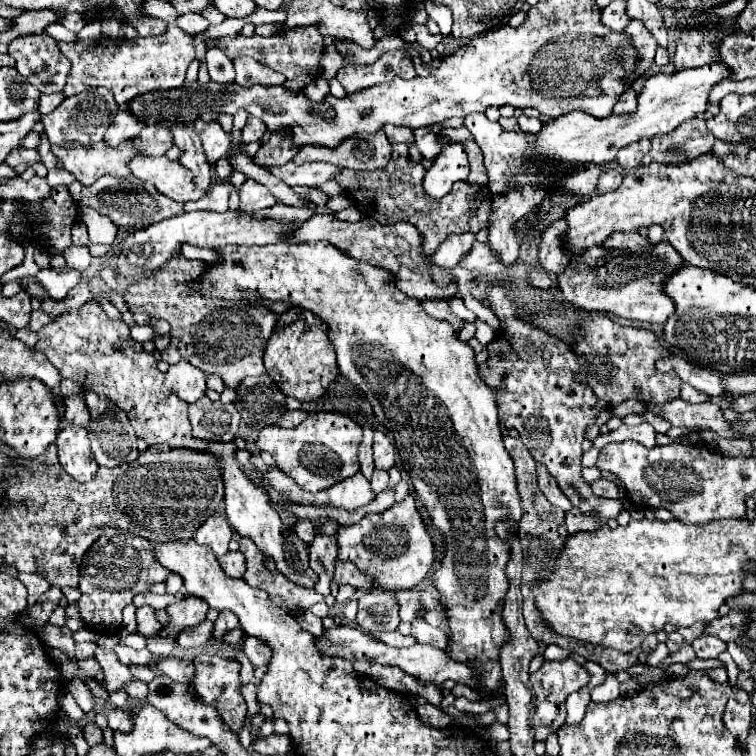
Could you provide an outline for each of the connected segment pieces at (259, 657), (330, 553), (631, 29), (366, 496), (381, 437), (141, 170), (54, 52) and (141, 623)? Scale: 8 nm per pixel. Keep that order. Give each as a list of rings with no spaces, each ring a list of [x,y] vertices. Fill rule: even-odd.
[[[249,636],[243,642],[243,652],[251,660],[253,666],[265,666],[271,660],[271,646],[269,644],[263,644],[263,640],[253,638],[253,636]]]
[[[319,530],[315,532],[313,544],[309,546],[309,556],[311,556],[311,564],[319,574],[319,582],[315,586],[315,590],[323,596],[329,594],[329,582],[333,578],[333,568],[335,568],[335,558],[337,558],[337,538],[335,534],[319,534]]]
[[[631,20],[625,30],[627,30],[627,34],[633,36],[633,46],[635,46],[637,52],[639,52],[637,68],[635,68],[635,72],[631,74],[631,80],[637,80],[639,76],[643,76],[643,74],[651,68],[653,56],[655,56],[655,50],[657,50],[657,40],[655,40],[653,34],[643,26],[641,20]]]
[[[357,472],[349,480],[343,480],[341,484],[335,484],[331,488],[331,498],[335,500],[335,508],[355,510],[361,506],[367,506],[375,500],[375,492],[371,490],[371,482]]]
[[[377,430],[373,436],[373,458],[377,468],[389,470],[395,464],[395,446],[385,432]]]
[[[137,156],[129,162],[133,176],[151,182],[161,194],[177,200],[199,200],[205,190],[193,184],[193,176],[181,162],[171,162],[167,156]]]
[[[47,32],[25,34],[9,42],[9,54],[15,58],[15,68],[23,78],[43,94],[63,90],[71,64],[61,54],[57,40]]]
[[[141,606],[137,608],[137,632],[141,636],[153,636],[161,630],[161,622],[155,616],[155,608],[151,606]]]

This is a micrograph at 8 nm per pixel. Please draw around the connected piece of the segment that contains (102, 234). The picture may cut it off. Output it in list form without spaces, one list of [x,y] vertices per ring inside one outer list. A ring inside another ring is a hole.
[[[85,208],[81,210],[81,220],[89,228],[91,244],[113,244],[119,228],[105,214],[97,214],[95,210]]]

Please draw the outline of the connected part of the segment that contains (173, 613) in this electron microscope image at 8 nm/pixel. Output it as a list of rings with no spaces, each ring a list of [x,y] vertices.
[[[185,596],[179,602],[173,602],[167,606],[167,612],[171,616],[171,624],[165,626],[159,636],[167,638],[167,640],[175,640],[177,634],[181,632],[181,628],[189,628],[189,626],[197,626],[205,620],[209,604],[205,604],[205,600],[199,600],[197,596]]]

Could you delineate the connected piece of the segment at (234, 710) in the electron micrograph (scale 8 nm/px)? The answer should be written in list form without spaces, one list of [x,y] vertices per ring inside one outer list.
[[[201,654],[193,662],[195,662],[195,678],[191,682],[193,692],[197,694],[199,700],[203,700],[205,704],[213,706],[219,712],[221,720],[227,724],[227,728],[231,732],[239,734],[243,730],[245,714],[247,714],[247,704],[245,704],[241,690],[239,690],[241,664],[237,660],[225,660],[225,658],[211,656],[211,654]]]

